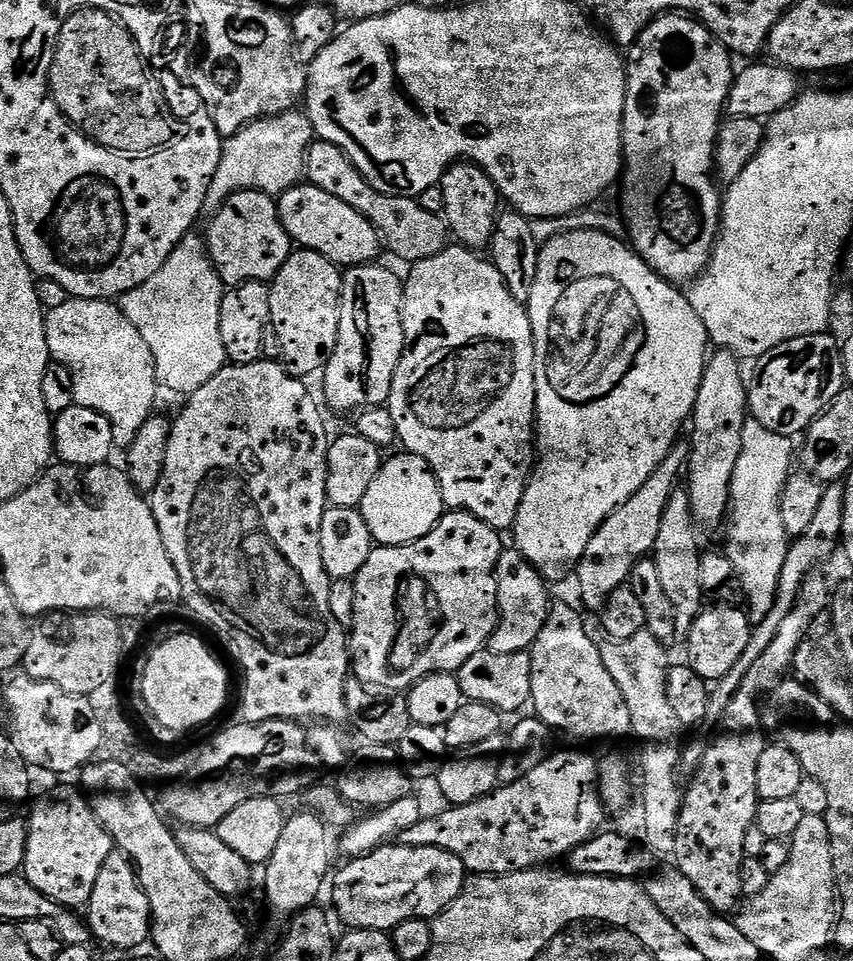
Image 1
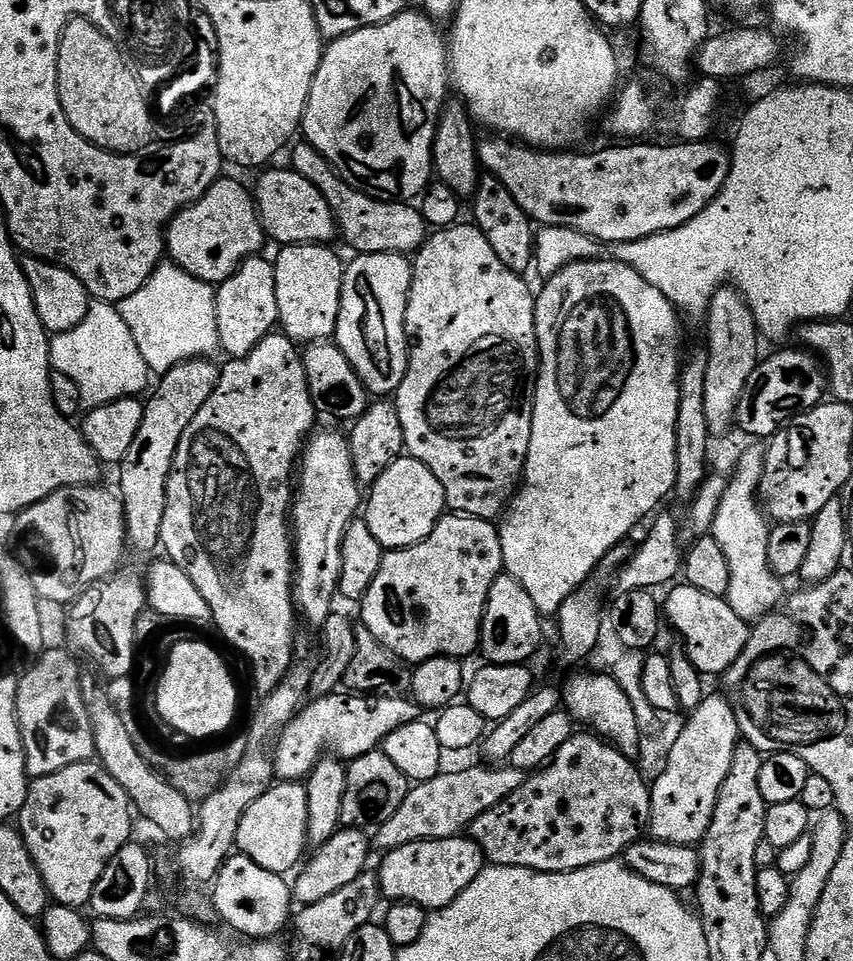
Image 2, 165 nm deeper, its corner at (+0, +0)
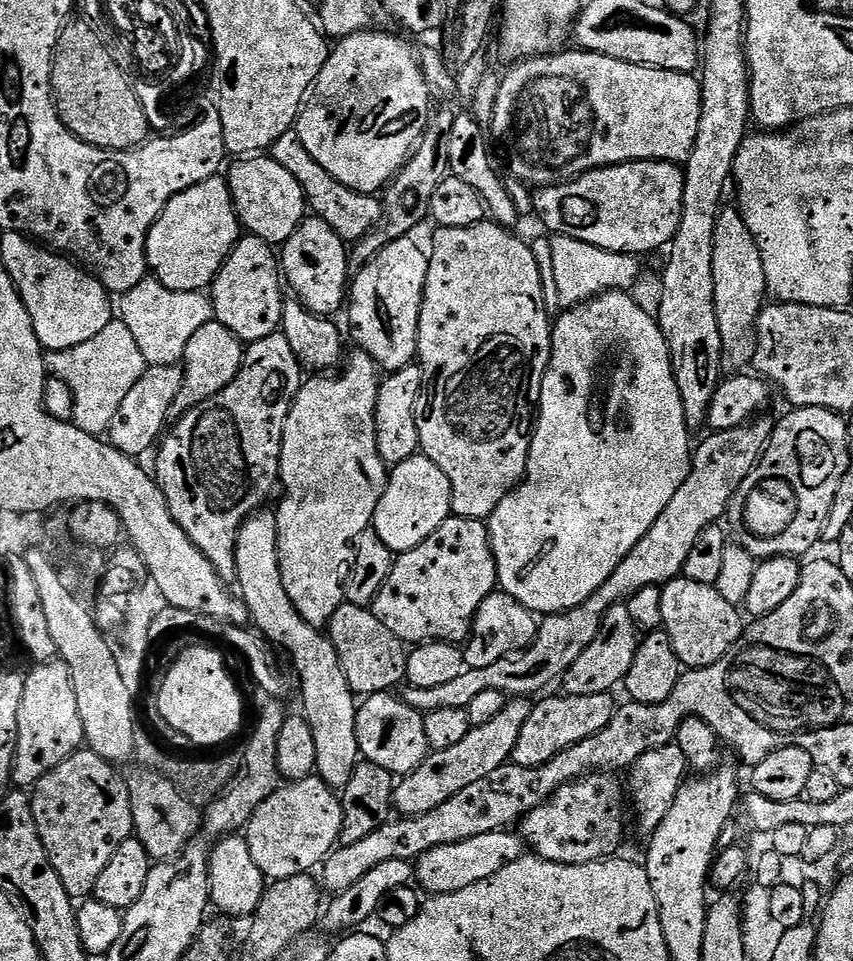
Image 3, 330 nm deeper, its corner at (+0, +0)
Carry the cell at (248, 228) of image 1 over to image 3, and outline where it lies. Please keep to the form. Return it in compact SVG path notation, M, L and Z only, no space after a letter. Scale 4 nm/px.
M217 174L206 182L198 182L198 186L190 186L190 190L173 198L149 230L148 267L151 275L170 290L204 292L220 273L220 268L232 253L232 248L241 235L242 225L239 216L236 215L227 179Z

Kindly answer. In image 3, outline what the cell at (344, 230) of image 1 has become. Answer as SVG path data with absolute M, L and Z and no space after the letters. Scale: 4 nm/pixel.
M268 154L240 158L235 163L226 172L226 179L241 225L267 244L284 245L306 218L306 201L302 186L298 186L298 178L294 178L286 166L278 166L278 162L274 162Z

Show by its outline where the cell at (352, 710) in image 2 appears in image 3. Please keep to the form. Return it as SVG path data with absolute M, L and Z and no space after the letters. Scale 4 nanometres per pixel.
M760 414L749 420L743 428L708 434L701 444L695 445L692 469L688 471L686 482L678 486L678 491L674 498L670 498L666 510L658 514L658 522L654 522L654 526L646 530L634 550L630 550L630 554L626 554L626 558L618 562L618 570L614 570L614 574L610 574L610 578L602 582L602 586L590 599L576 608L556 610L545 615L548 617L539 621L536 637L524 651L494 662L494 666L467 669L443 686L405 687L402 699L414 710L426 713L434 710L467 709L468 704L474 702L475 696L482 694L482 690L498 690L508 698L532 698L543 693L543 688L551 680L559 681L564 672L570 670L570 666L581 657L583 650L598 634L604 616L613 606L631 600L635 592L663 586L683 573L686 558L698 534L702 534L706 526L725 519L730 498L767 450L768 440L776 426L775 419L771 420L768 414Z

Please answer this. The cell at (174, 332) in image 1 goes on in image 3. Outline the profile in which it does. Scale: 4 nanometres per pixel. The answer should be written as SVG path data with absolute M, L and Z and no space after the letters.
M146 278L134 286L134 290L123 293L118 300L118 319L134 334L138 350L142 350L145 365L179 365L186 354L190 338L202 326L214 320L212 297L204 292L183 292L162 286L155 278Z

